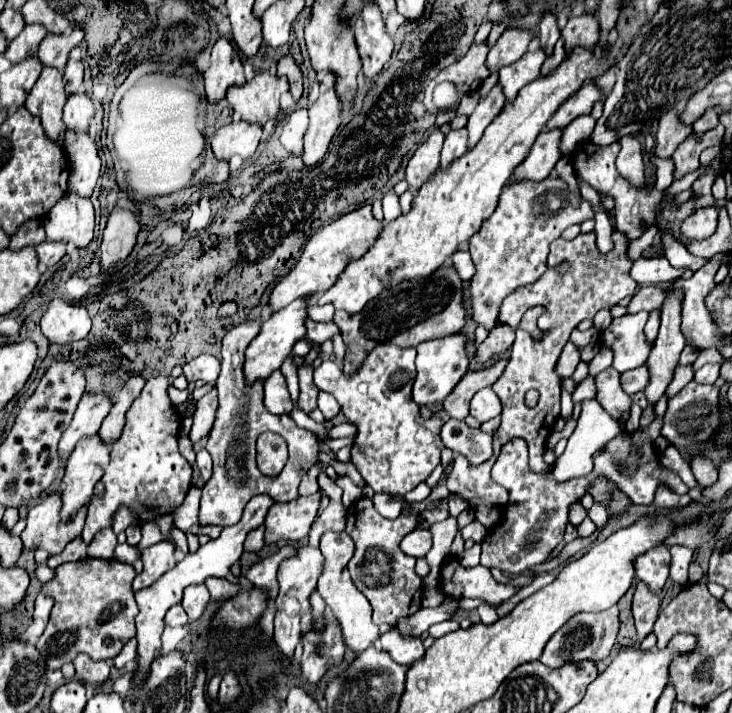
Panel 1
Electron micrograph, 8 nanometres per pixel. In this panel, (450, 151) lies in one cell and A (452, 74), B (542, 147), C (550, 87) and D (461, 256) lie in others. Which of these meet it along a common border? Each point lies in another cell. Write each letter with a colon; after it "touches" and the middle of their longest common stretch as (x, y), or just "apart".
A: apart
B: apart
C: touches (453, 162)
D: apart

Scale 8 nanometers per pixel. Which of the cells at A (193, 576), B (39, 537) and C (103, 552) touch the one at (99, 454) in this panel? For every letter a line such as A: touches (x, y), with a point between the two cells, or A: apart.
A: apart
B: touches (59, 509)
C: apart

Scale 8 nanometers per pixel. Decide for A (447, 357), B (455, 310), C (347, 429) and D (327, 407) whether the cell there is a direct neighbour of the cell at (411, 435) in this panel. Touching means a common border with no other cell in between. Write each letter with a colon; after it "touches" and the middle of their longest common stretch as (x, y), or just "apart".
A: touches (414, 379)
B: touches (370, 353)
C: touches (356, 428)
D: touches (334, 397)

